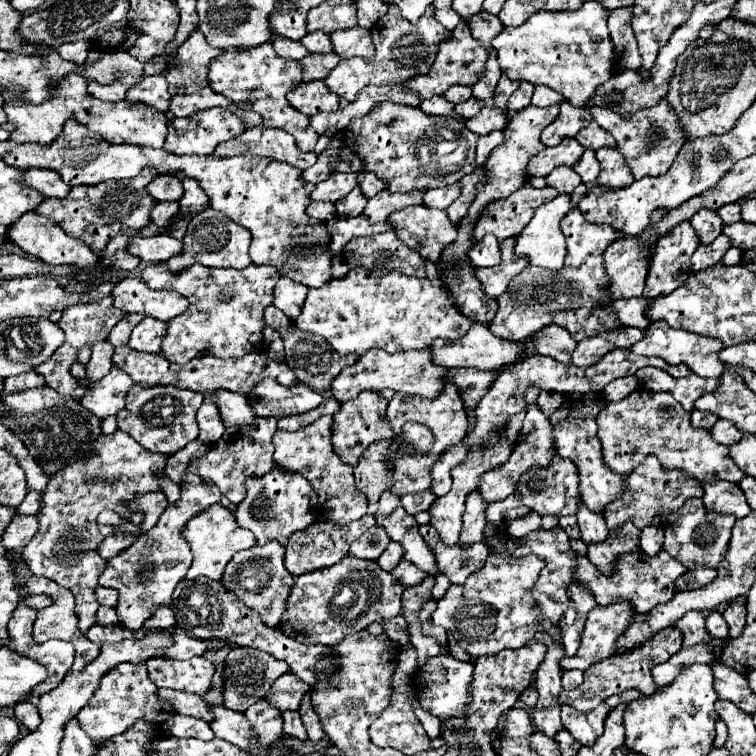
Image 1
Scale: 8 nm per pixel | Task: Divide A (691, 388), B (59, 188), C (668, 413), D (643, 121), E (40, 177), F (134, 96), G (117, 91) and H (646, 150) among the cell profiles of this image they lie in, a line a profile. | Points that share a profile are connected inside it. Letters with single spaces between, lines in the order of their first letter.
A
B E
C
D H
F
G

